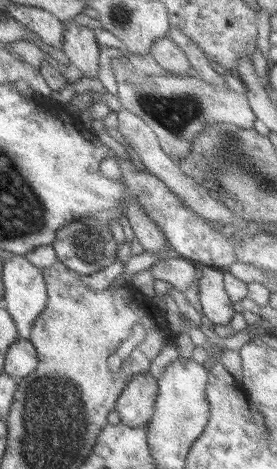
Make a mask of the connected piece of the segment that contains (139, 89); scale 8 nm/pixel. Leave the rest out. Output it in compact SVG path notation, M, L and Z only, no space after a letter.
M125 56L112 58L111 72L121 108L132 112L154 131L160 148L176 166L188 153L190 139L203 131L205 124L222 123L232 128L253 129L255 119L246 96L230 90L227 85L216 88L214 84L189 75L145 75L142 70L132 67Z

